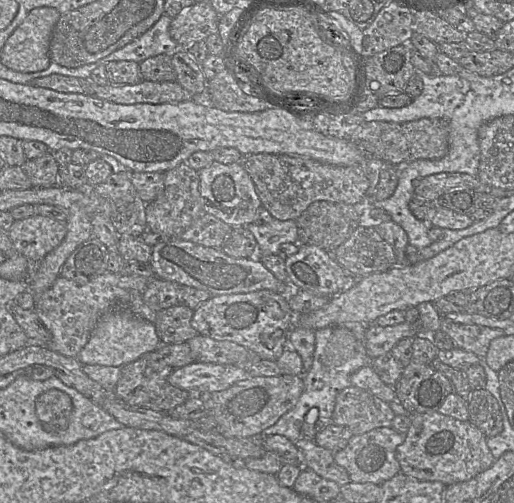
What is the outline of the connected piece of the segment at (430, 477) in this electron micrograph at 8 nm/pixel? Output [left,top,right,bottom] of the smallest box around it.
[396,412,495,486]

